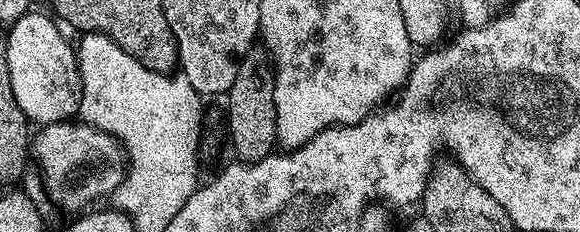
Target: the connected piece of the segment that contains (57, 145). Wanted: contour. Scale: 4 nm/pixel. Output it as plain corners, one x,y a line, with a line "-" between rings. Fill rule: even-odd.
70,120
70,121
64,121
64,122
57,122
57,123
49,123
47,125
44,125
42,129
40,129
38,132
40,132
39,135
34,135
33,138
33,158
35,161
35,158
37,161
39,161
39,167
37,167
38,173
41,175
41,181
45,187
45,194
48,199
52,198
53,201
56,202
57,205
60,206
63,210
79,210
82,211
84,208
90,207
92,204
90,202
95,202
98,200
98,198
103,198
106,196
114,195
115,190
119,185
122,184
123,178
127,175
127,151
124,150
122,142
119,141
119,139
114,138
112,134
106,134
104,130
98,130
97,127
91,126
88,124
88,122
84,122
82,120

